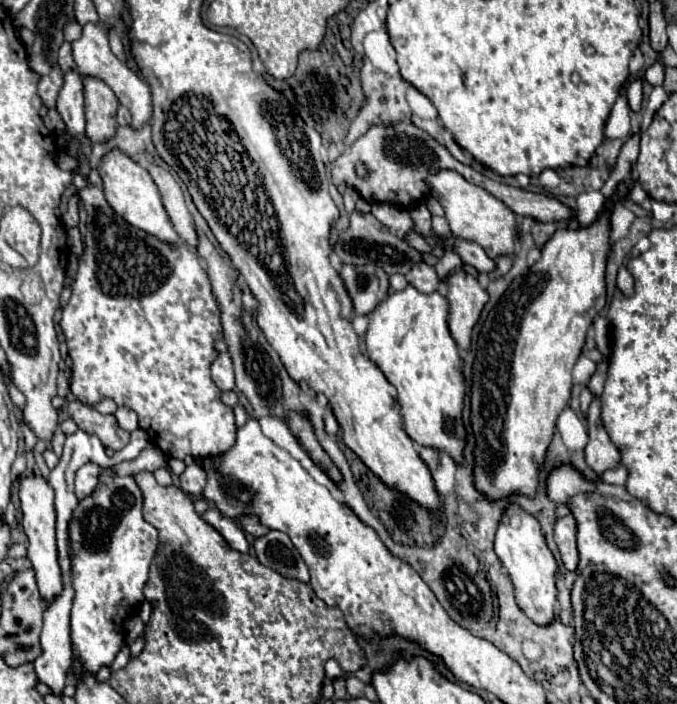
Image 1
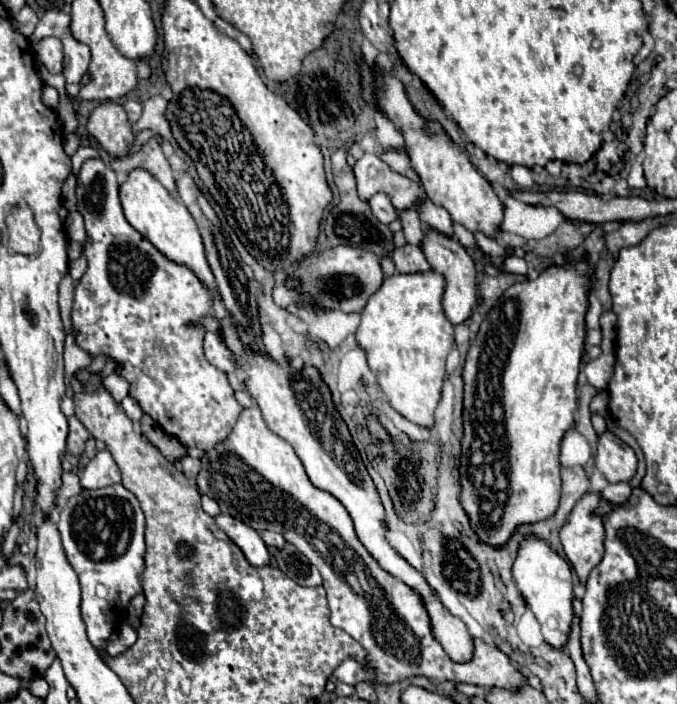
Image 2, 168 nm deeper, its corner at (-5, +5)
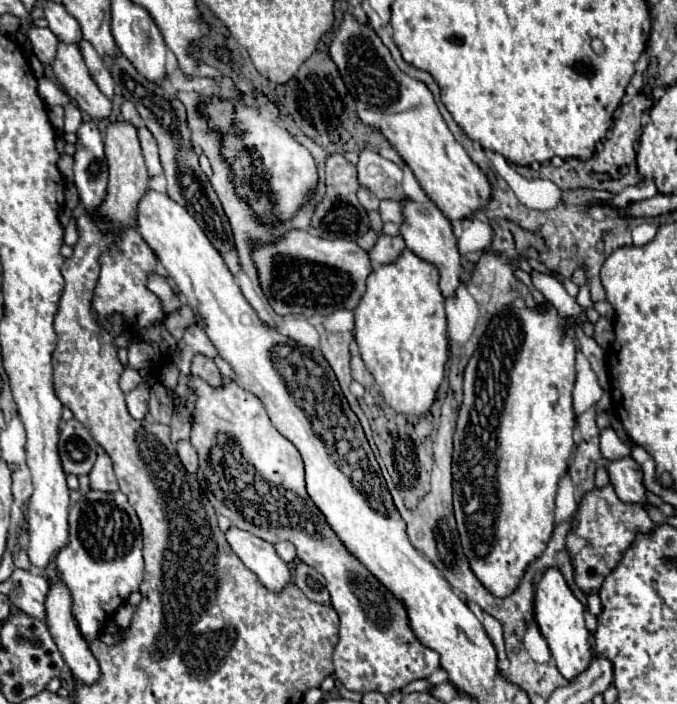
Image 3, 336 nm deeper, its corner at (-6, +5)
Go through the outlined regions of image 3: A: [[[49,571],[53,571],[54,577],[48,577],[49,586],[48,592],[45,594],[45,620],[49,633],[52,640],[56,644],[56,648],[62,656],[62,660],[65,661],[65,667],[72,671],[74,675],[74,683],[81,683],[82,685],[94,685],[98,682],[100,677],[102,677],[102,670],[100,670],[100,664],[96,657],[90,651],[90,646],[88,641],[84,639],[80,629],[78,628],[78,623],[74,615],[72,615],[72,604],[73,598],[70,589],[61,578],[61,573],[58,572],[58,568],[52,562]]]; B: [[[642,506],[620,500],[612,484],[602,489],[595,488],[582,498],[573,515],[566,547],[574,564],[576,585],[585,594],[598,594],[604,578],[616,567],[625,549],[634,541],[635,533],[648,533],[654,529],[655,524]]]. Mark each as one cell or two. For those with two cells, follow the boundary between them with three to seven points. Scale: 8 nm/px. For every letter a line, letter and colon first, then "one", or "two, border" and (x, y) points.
A: one
B: one

